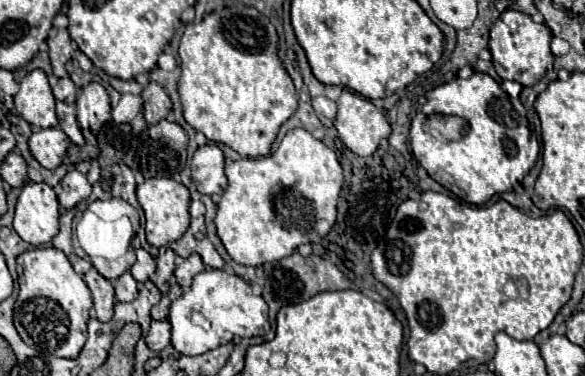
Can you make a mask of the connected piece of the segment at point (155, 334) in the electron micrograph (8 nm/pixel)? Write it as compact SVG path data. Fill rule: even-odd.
M162 320L162 322L152 322L150 332L146 336L146 344L150 350L162 350L170 344L170 322Z

